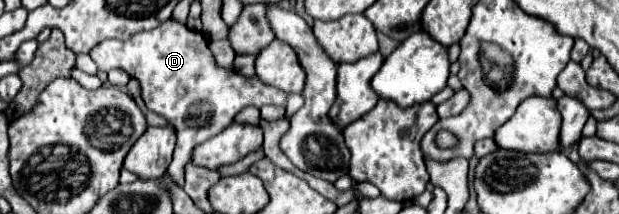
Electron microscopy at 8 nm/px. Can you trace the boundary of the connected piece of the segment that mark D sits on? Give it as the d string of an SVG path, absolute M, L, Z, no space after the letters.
M168 19L154 31L136 33L128 41L106 39L98 47L94 47L94 51L90 51L90 57L100 71L124 69L130 77L138 79L146 107L166 117L176 129L178 141L168 173L178 179L180 187L184 185L184 165L192 159L192 151L196 145L230 125L234 121L234 115L242 107L250 103L256 103L256 107L270 103L286 105L288 97L288 93L284 91L266 87L258 81L258 77L246 79L238 73L220 69L214 63L206 37L202 33L190 31L184 23L178 23L174 19Z

